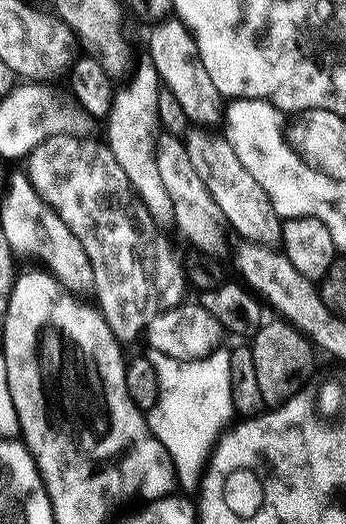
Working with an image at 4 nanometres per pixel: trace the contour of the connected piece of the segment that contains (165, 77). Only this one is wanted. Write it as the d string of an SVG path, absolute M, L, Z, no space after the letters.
M169 17L158 22L151 31L147 45L151 49L150 66L159 74L160 84L172 91L185 111L188 124L199 129L215 129L225 119L225 96L213 85L213 77L205 69L195 44L195 37L182 19Z

